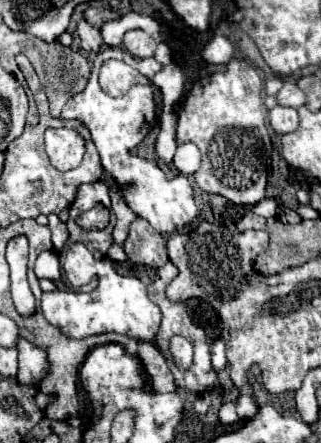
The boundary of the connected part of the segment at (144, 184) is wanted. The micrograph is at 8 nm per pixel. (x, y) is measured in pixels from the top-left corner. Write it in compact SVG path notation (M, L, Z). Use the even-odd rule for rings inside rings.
M106 47L96 55L96 59L92 63L92 73L90 73L86 89L82 93L74 95L64 105L62 119L78 119L90 129L92 141L102 157L104 171L114 179L124 201L138 217L144 217L160 235L172 235L174 231L178 233L190 232L194 228L193 223L196 221L196 217L198 217L192 177L178 173L176 177L168 179L164 175L164 171L154 161L150 161L150 167L148 167L146 159L132 155L132 149L146 137L146 133L156 123L156 105L128 105L128 103L122 103L122 97L120 99L108 97L98 85L98 71L100 71L100 65L109 59L122 59L124 63L138 69L150 81L162 69L162 65L156 63L154 59L136 59L128 51L124 51L122 47Z

